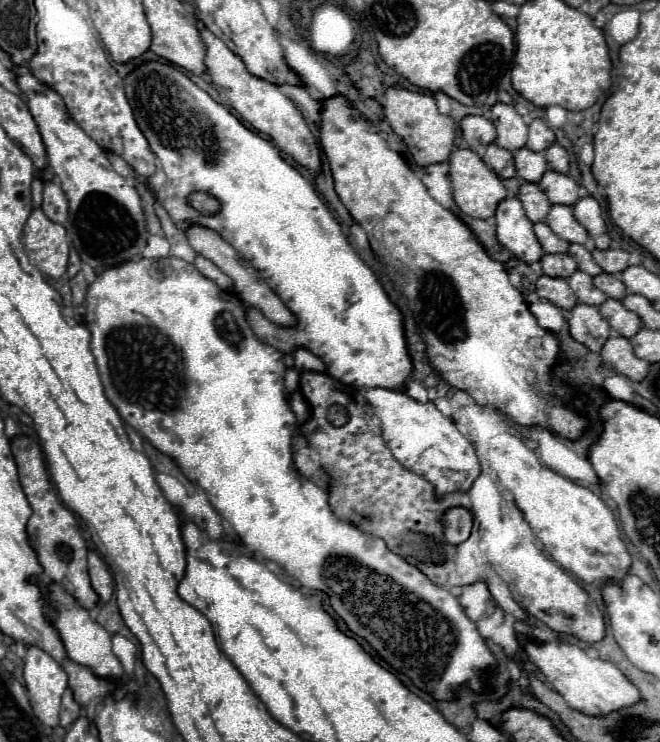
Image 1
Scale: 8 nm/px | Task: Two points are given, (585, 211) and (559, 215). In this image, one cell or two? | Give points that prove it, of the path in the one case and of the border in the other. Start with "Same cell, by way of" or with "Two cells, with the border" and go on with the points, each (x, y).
Two cells, with the border (572, 205), (572, 210), (575, 214), (576, 220), (580, 222), (580, 224), (584, 226), (584, 228), (589, 232), (591, 242)

